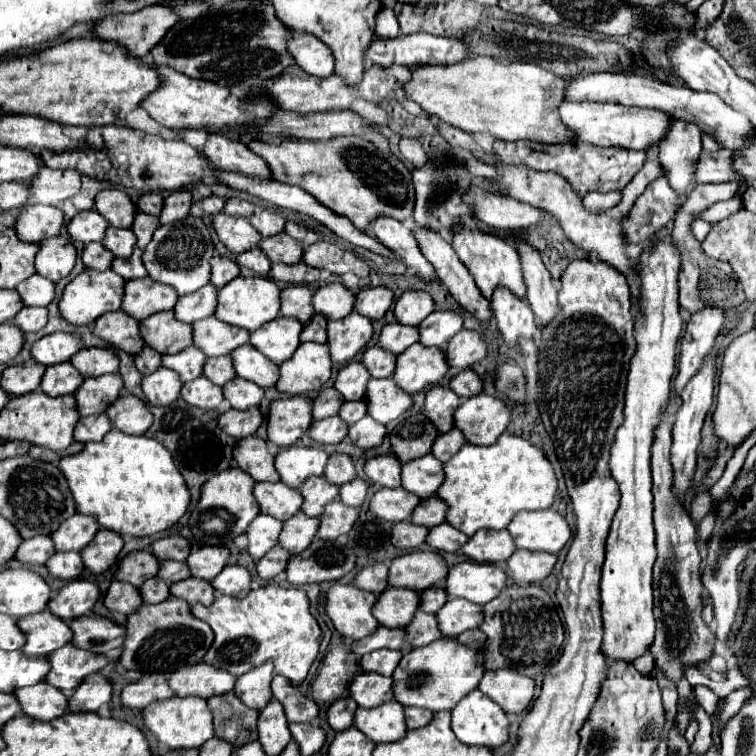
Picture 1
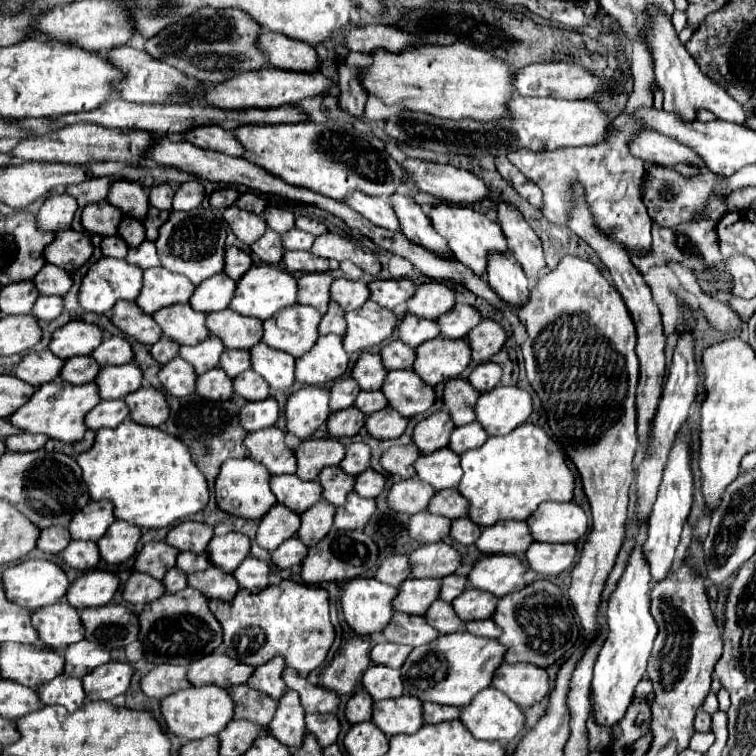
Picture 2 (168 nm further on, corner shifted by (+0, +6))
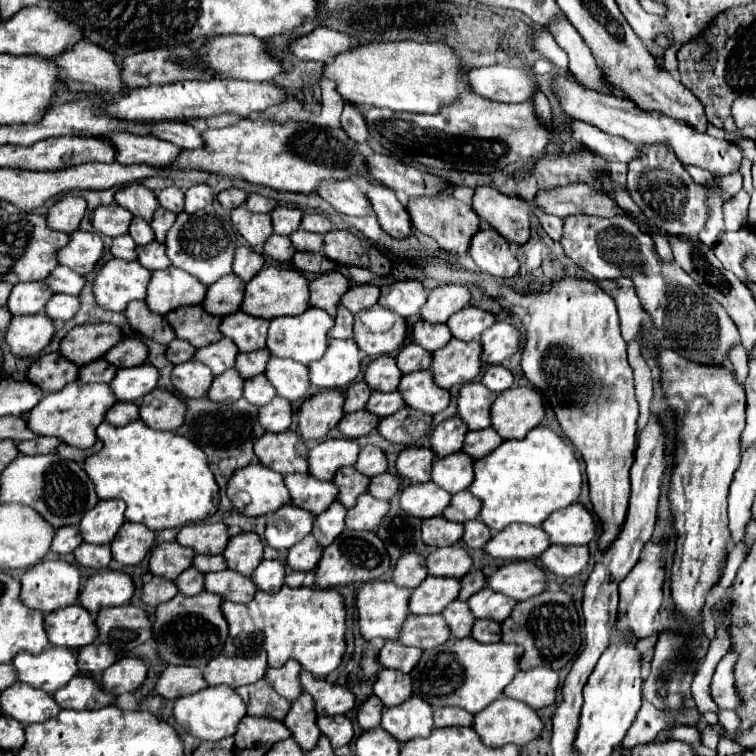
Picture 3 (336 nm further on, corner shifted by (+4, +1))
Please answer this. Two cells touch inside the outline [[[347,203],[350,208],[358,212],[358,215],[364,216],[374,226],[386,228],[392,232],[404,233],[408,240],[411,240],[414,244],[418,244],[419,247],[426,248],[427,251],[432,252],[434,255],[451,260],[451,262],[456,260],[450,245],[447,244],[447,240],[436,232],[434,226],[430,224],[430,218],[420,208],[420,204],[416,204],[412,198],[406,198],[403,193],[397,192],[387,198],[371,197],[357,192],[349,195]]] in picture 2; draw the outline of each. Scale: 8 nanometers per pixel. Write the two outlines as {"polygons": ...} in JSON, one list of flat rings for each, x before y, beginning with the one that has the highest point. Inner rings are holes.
{"polygons":[[[357,192,349,195,347,203,350,208,358,212,358,215,364,216,374,226,402,233,399,220,387,197,371,197]],[[400,192,388,199,399,220,402,233,408,240,443,259,451,260,451,262,456,260,447,240,436,232,434,226,430,224,430,218,420,208,420,204,416,204,412,198,406,198]]]}

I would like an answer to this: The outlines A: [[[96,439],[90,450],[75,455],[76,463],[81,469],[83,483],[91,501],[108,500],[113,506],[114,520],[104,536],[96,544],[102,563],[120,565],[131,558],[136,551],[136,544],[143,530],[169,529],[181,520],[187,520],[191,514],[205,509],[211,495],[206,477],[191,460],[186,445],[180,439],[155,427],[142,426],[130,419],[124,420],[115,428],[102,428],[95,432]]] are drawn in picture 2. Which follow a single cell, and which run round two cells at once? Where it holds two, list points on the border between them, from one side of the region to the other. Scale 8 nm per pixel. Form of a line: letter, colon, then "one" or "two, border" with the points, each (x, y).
A: two, border (117, 519), (128, 521), (137, 525), (142, 530)

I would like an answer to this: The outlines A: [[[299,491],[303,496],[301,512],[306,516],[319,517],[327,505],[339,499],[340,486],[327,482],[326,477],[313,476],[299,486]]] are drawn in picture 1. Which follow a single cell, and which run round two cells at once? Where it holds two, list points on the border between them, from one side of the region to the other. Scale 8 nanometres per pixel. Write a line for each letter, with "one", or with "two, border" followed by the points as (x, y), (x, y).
A: one

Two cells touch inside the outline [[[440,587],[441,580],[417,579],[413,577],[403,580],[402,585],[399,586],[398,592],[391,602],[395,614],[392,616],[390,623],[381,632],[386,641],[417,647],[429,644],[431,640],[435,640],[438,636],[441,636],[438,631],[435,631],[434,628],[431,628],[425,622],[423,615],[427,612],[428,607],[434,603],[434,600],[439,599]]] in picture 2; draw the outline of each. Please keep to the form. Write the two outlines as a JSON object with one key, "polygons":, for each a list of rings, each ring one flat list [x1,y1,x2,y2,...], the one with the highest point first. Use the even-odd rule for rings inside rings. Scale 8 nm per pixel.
{"polygons":[[[409,577,399,586,392,608,406,615,423,615,434,600,439,599,440,587,441,580]],[[395,612,381,633,388,642,410,647,429,644,431,640,441,636,425,622,424,615,406,615,398,612]]]}

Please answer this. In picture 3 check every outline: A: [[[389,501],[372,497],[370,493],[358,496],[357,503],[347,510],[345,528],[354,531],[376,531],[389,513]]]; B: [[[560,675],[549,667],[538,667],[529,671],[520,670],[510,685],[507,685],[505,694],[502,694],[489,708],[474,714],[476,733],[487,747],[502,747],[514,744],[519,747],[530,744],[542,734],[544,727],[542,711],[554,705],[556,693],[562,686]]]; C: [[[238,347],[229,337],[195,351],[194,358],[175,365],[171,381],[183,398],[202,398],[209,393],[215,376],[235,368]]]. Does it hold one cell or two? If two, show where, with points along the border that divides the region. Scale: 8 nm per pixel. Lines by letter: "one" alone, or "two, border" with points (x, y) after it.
A: one
B: two, border (504, 694), (518, 700), (523, 700), (529, 706), (540, 711)
C: two, border (194, 359), (205, 364), (214, 376)

